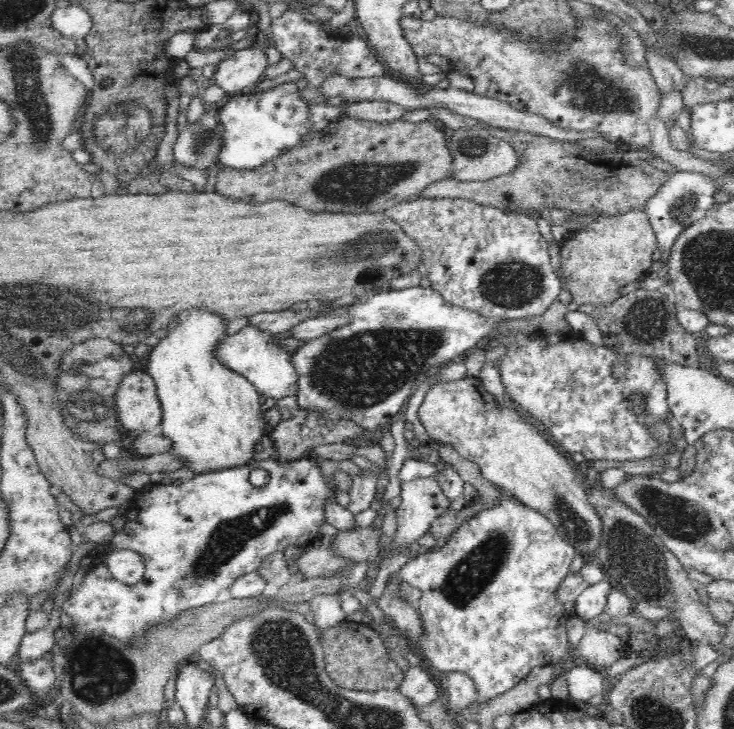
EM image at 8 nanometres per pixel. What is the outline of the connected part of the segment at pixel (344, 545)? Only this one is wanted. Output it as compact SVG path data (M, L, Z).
M370 525L368 528L358 528L354 532L340 532L338 530L334 538L325 546L332 553L348 557L352 561L367 562L372 568L380 562L378 558L378 542L382 536L382 527Z

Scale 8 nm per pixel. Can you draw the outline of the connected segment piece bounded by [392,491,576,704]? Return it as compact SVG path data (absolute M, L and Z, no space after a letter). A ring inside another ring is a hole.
M502 491L494 506L484 508L484 510L468 516L448 537L444 546L436 546L427 553L417 555L392 575L394 577L396 575L402 577L410 586L419 588L422 591L418 609L420 609L420 617L424 621L424 638L422 638L423 650L425 651L424 657L432 661L432 666L444 674L448 672L464 672L468 674L477 687L478 699L474 703L488 704L494 698L514 689L516 684L525 680L528 674L532 672L532 668L546 666L546 664L554 666L556 663L566 659L566 654L571 648L567 636L566 622L570 620L571 613L566 611L566 607L558 599L558 590L560 590L560 584L566 580L566 576L571 572L570 566L572 566L574 554L576 554L575 548L568 540L562 538L562 535L558 533L558 528L550 519L518 500L514 495L506 494Z

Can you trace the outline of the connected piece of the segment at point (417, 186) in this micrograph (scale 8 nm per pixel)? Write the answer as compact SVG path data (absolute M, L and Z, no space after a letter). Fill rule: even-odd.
M340 117L329 123L320 132L306 134L300 145L290 148L272 163L254 170L236 170L222 166L217 174L215 190L251 204L268 200L286 200L316 212L385 212L410 196L420 195L430 184L445 179L455 179L454 157L448 144L448 131L432 121L410 123L396 121L373 121L352 117Z

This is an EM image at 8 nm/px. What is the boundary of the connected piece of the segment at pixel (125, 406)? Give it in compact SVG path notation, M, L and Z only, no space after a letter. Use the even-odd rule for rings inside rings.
M148 373L126 374L118 385L114 402L121 430L155 432L160 429L162 403L155 380Z

